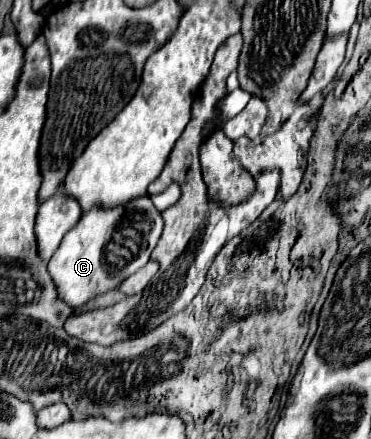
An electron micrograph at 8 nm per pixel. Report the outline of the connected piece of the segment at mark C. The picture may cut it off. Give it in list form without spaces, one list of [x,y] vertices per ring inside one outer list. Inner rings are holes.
[[[141,196],[141,198],[135,198],[135,200],[131,200],[129,202],[129,206],[119,206],[119,208],[113,208],[113,210],[103,210],[103,208],[93,208],[91,212],[87,212],[87,214],[83,214],[81,216],[81,220],[79,220],[79,224],[73,228],[73,230],[69,230],[67,232],[67,236],[63,238],[63,242],[61,242],[61,246],[59,246],[59,250],[55,252],[55,256],[49,260],[49,266],[47,266],[47,270],[49,270],[49,274],[51,274],[51,278],[53,278],[53,284],[57,286],[57,296],[61,298],[61,302],[65,302],[67,306],[71,306],[71,308],[79,308],[79,306],[83,306],[85,302],[89,302],[91,298],[95,298],[95,296],[99,296],[99,294],[105,294],[105,292],[109,292],[109,290],[113,290],[123,278],[127,278],[127,276],[131,276],[131,274],[135,274],[139,268],[143,268],[145,264],[147,264],[147,260],[149,260],[149,256],[151,256],[151,252],[153,252],[153,248],[155,248],[155,244],[157,244],[157,240],[159,240],[159,236],[161,236],[161,230],[163,230],[163,220],[161,220],[161,212],[153,206],[153,202],[151,202],[151,198],[149,196]],[[119,224],[121,224],[121,228],[133,228],[133,246],[123,246],[123,244],[119,244],[121,240],[117,240],[115,242],[115,238],[113,238],[113,234],[115,234],[115,228],[119,228]]]

